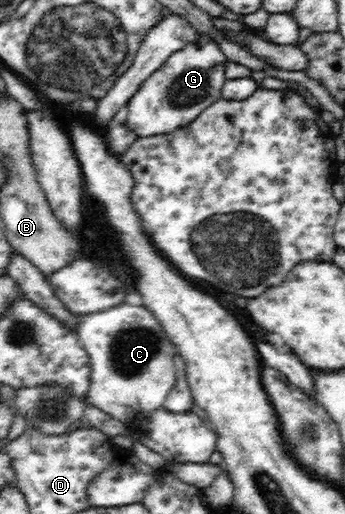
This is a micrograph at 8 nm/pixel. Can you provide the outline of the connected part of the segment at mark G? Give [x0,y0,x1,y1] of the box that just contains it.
[125,31,227,138]

